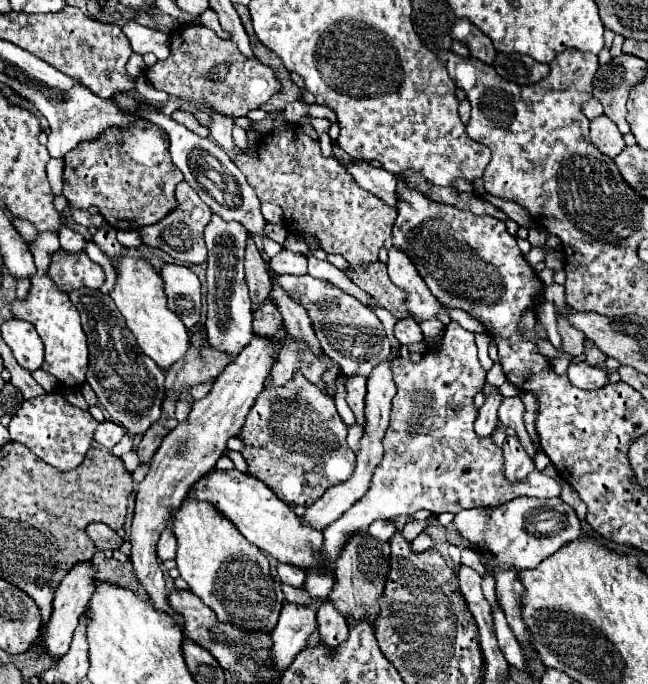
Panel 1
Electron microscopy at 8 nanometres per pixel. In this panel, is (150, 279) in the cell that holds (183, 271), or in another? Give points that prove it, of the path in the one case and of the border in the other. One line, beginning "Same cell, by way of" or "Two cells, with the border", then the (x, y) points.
Two cells, with the border (160, 271), (161, 278), (165, 281), (165, 294), (168, 298), (169, 310), (175, 312), (188, 328), (188, 331), (190, 331)

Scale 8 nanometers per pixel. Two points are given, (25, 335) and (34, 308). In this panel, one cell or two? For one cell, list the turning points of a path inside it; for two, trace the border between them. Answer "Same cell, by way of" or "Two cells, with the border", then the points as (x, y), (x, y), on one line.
Two cells, with the border (13, 319), (29, 322), (39, 333), (44, 344), (44, 361), (41, 369)

